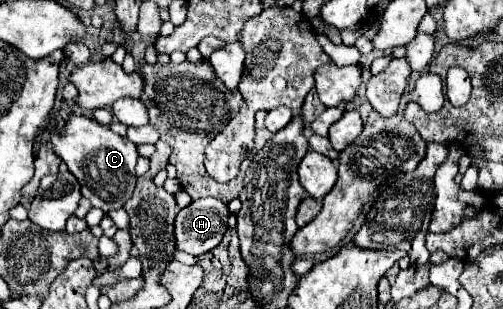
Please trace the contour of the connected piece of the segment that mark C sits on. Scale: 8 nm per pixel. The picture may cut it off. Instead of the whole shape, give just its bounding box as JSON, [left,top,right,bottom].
[51,115,137,211]

